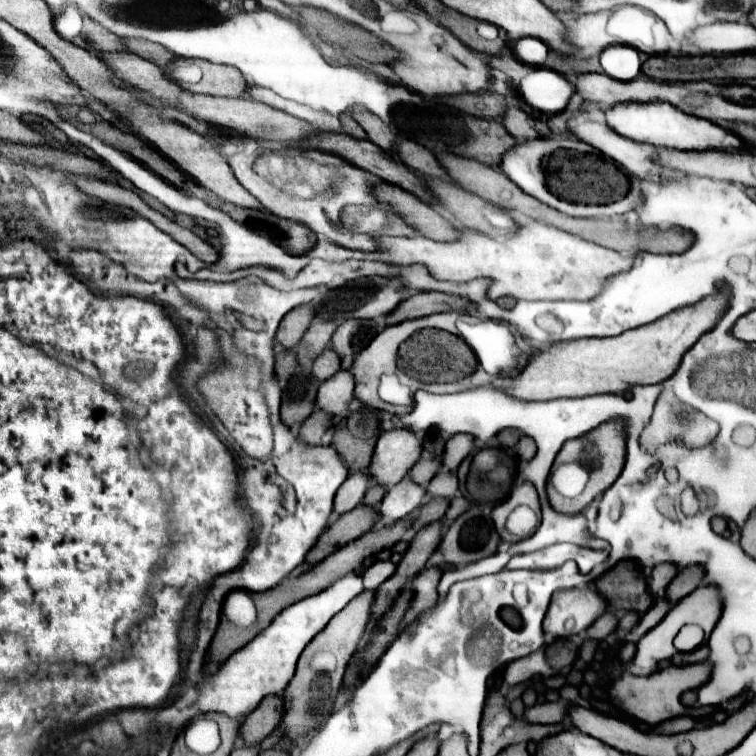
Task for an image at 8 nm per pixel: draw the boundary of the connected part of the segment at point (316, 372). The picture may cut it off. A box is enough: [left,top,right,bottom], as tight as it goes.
[311,349,341,381]

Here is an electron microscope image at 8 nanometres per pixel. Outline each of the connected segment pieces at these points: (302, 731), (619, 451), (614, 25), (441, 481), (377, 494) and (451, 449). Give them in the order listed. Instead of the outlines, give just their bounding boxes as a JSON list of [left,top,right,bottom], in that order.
[[275,591,373,743],[547,421,627,515],[567,5,671,55],[427,469,459,499],[363,485,385,507],[443,435,473,471]]

